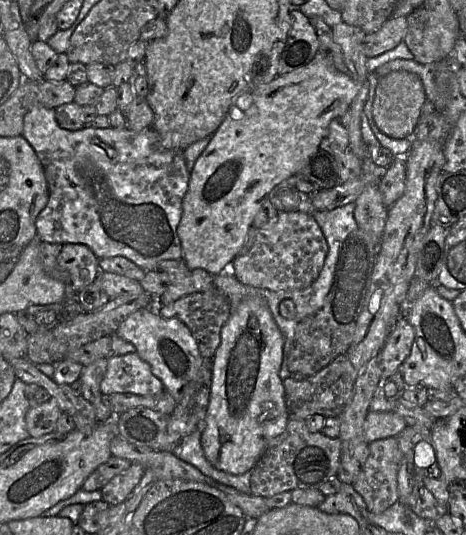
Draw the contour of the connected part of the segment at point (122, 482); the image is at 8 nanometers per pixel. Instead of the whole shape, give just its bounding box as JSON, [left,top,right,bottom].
[101,462,145,506]

